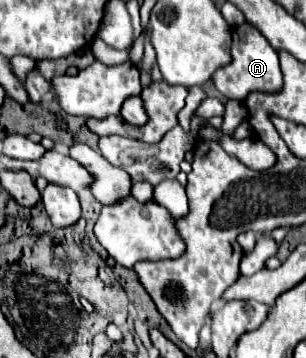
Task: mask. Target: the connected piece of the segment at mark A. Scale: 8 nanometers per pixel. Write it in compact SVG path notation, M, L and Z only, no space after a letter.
M243 24L241 32L233 31L231 44L231 60L227 66L221 66L215 74L213 74L213 82L217 86L217 90L231 100L245 100L245 96L253 90L261 90L261 92L279 92L283 86L283 74L279 68L279 58L277 58L277 50L265 40L265 36L261 36L261 32L257 32L255 26L251 24Z

